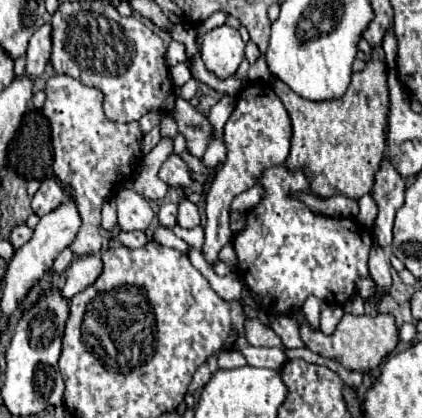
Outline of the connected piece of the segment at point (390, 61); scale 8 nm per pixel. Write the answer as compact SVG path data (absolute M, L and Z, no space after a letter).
M391 28L387 30L387 34L383 38L383 50L387 54L387 66L393 68L395 62L397 62L397 38L395 38L395 34L393 34Z

